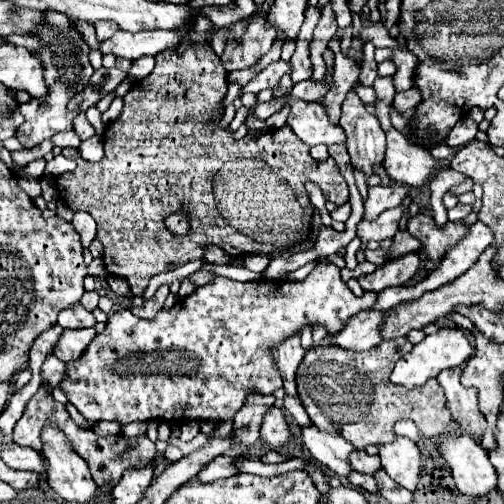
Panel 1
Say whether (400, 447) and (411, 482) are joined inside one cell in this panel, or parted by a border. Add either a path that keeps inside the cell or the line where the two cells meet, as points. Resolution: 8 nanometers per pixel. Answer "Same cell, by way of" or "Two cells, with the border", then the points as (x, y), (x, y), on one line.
Same cell, by way of (402, 465)

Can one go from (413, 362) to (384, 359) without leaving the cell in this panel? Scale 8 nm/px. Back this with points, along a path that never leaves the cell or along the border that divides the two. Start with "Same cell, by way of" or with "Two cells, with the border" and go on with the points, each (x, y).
Two cells, with the border (414, 346), (411, 352), (405, 354), (395, 364), (390, 375), (390, 381), (397, 386), (412, 390), (423, 386), (430, 379), (436, 379)

